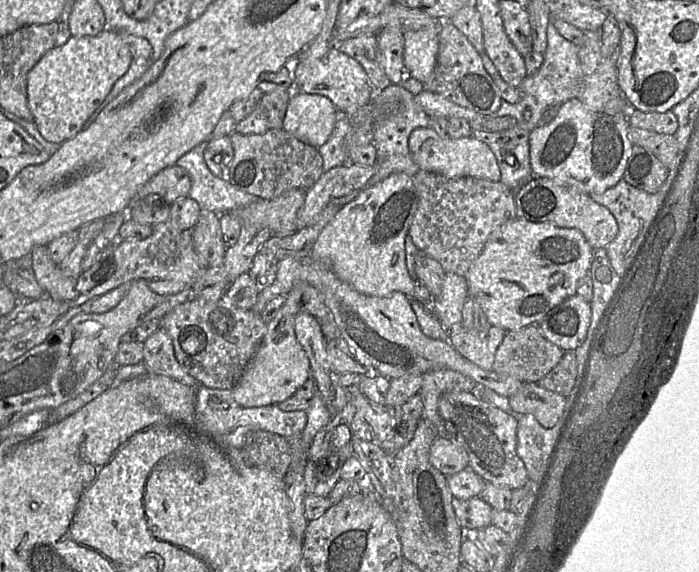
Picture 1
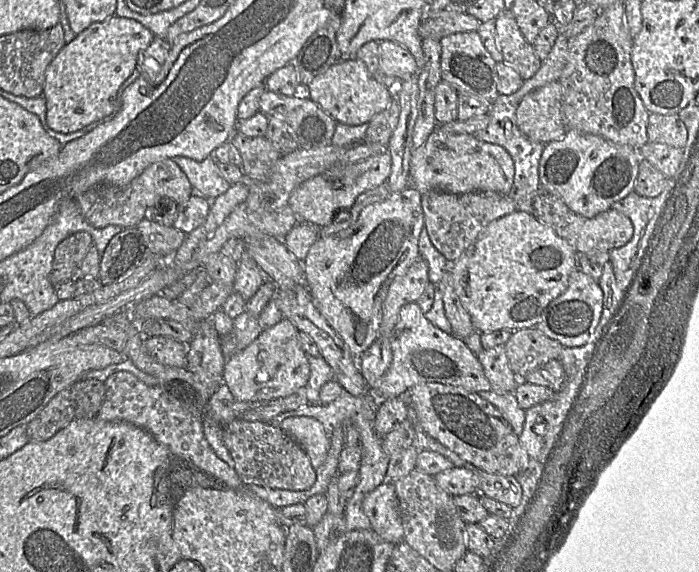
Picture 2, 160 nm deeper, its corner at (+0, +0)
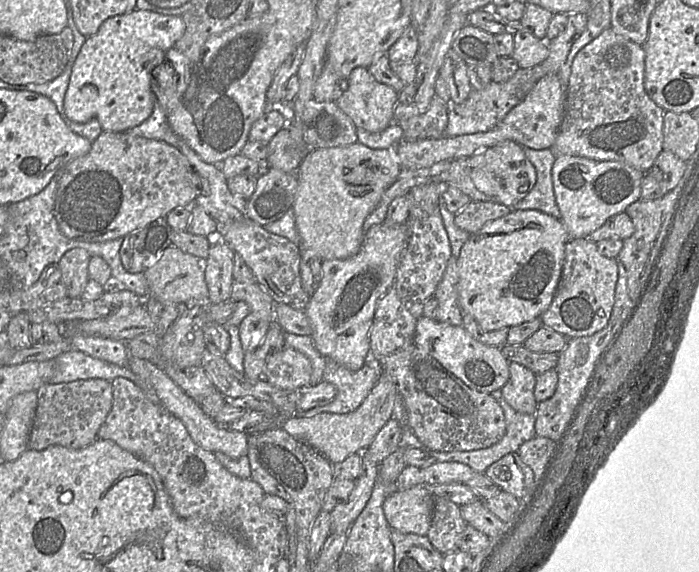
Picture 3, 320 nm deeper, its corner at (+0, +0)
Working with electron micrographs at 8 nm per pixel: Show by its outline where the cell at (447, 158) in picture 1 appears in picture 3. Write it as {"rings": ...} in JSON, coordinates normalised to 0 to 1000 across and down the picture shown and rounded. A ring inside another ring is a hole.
{"rings":[[[724,247],[715,252],[711,252],[708,255],[695,259],[690,264],[685,264],[680,267],[677,273],[667,278],[667,297],[664,299],[664,308],[655,316],[654,322],[642,322],[642,323],[652,323],[661,336],[668,339],[675,353],[681,351],[697,351],[697,353],[705,353],[712,355],[725,360],[727,364],[732,364],[738,355],[741,355],[744,350],[747,350],[764,327],[765,320],[768,316],[768,302],[764,288],[757,281],[757,278],[753,274],[750,266],[750,257],[740,252],[734,247]]]}

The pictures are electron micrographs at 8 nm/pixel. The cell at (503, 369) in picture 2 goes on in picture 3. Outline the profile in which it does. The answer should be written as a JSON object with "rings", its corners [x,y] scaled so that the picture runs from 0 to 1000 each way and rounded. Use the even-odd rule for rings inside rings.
{"rings":[[[735,633],[728,635],[728,663],[717,678],[720,698],[740,720],[765,726],[770,703],[764,692],[767,654]]]}

